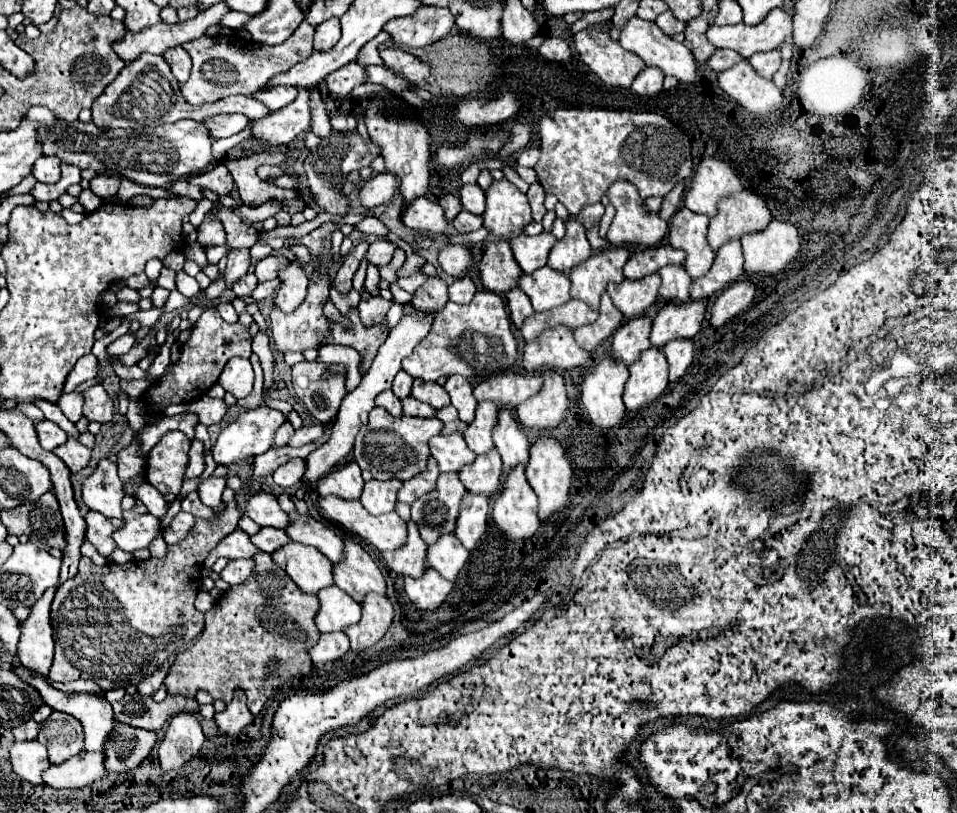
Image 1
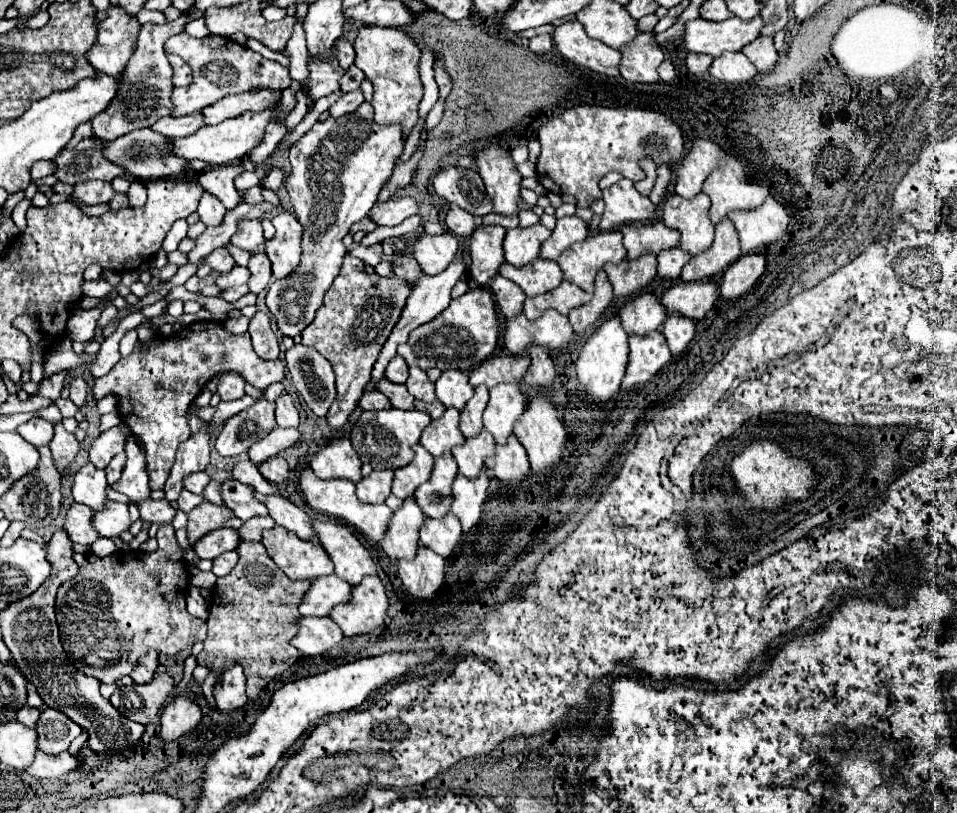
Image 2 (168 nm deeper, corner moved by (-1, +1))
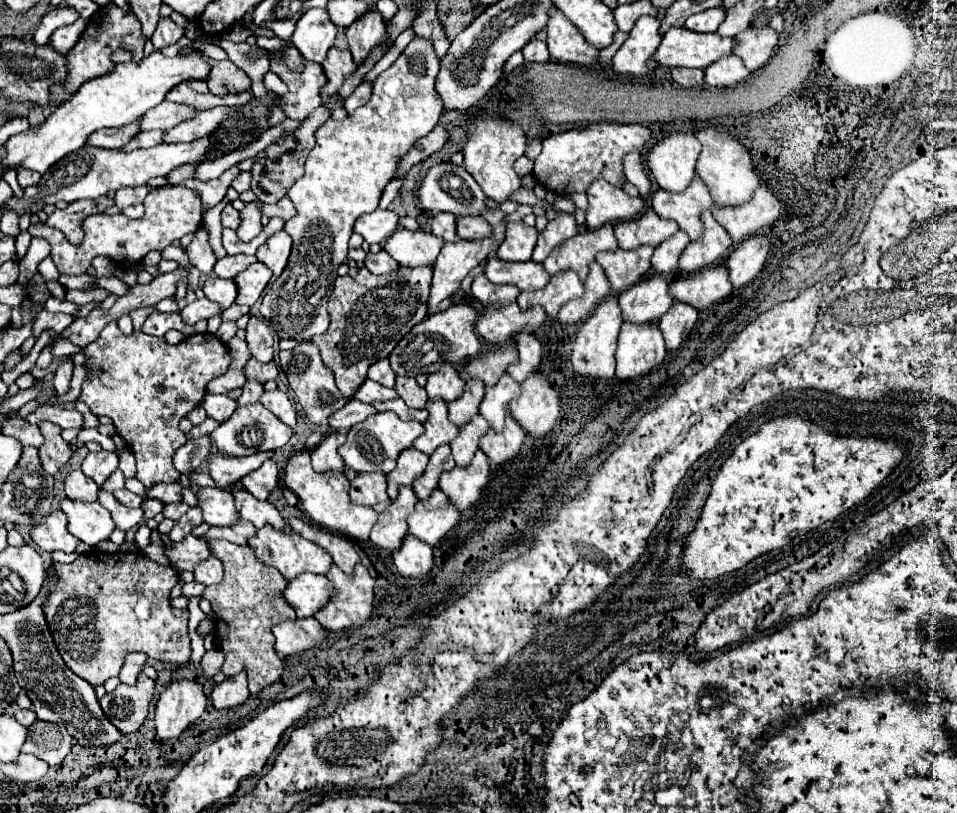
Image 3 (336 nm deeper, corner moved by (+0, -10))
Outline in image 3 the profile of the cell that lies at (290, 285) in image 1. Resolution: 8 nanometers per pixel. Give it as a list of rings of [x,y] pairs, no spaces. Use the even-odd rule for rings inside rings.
[[[277,231],[257,249],[257,259],[263,265],[267,265],[275,277],[279,277],[287,265],[289,251],[291,251],[291,237],[285,231]]]

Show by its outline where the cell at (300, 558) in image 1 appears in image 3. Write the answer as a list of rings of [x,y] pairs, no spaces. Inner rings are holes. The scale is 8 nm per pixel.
[[[263,527],[257,531],[257,535],[249,541],[249,545],[255,549],[255,555],[259,561],[263,561],[265,565],[275,567],[287,581],[295,579],[297,575],[301,575],[303,571],[311,571],[311,573],[319,573],[325,575],[333,563],[331,555],[327,555],[327,551],[323,551],[321,547],[317,547],[311,541],[305,541],[303,537],[299,537],[295,531],[275,531],[273,527]]]

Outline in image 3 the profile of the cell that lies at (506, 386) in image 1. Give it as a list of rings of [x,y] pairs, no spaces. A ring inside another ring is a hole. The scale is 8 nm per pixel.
[[[505,345],[489,353],[481,353],[477,359],[471,359],[467,367],[459,373],[465,381],[469,379],[479,379],[485,385],[495,385],[501,375],[507,373],[509,365],[517,363],[517,347],[515,345]]]

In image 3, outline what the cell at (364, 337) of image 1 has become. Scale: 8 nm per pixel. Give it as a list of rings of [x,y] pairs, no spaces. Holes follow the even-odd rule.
[[[363,267],[355,277],[349,277],[349,275],[337,277],[335,289],[331,293],[329,307],[327,307],[329,317],[331,317],[329,329],[323,335],[315,335],[311,343],[319,347],[325,367],[333,371],[337,387],[345,395],[345,399],[351,399],[355,391],[359,389],[359,385],[363,385],[371,363],[387,357],[395,349],[399,339],[403,339],[403,335],[411,331],[411,327],[415,327],[427,317],[427,297],[429,297],[431,275],[433,275],[431,267],[415,267],[415,269],[401,267],[399,271],[393,271],[391,275],[373,275],[371,271]]]

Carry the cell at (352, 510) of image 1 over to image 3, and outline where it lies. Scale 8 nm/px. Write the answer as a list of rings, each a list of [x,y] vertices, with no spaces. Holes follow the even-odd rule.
[[[301,451],[293,455],[285,467],[285,485],[299,497],[301,507],[307,511],[307,515],[321,527],[329,531],[337,531],[341,535],[369,541],[371,527],[375,525],[375,519],[379,517],[371,507],[357,507],[349,499],[349,481],[343,473],[315,473],[309,461],[309,451]]]

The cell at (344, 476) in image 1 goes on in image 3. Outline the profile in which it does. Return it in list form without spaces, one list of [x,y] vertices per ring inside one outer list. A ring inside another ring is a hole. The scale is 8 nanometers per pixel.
[[[337,431],[327,435],[311,453],[311,461],[315,471],[345,471],[345,463],[339,455],[339,447],[345,443],[345,433]]]

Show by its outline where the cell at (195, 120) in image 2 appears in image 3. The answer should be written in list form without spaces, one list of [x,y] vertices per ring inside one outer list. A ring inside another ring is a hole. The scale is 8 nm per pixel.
[[[141,131],[123,147],[123,151],[133,151],[133,149],[141,149],[141,147],[155,147],[155,145],[163,143],[163,135],[165,135],[165,131]]]

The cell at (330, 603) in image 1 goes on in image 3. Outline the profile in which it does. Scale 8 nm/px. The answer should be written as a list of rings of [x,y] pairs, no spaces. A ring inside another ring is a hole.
[[[301,573],[297,579],[289,581],[285,589],[285,599],[299,619],[313,617],[319,607],[325,607],[327,601],[331,601],[331,597],[335,597],[335,587],[331,587],[325,575],[315,573]]]

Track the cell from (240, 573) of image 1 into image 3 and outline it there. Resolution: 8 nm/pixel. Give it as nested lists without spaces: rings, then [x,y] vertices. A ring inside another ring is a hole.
[[[207,559],[203,563],[199,563],[195,569],[195,581],[203,583],[203,585],[213,585],[219,583],[223,579],[223,563],[219,563],[219,559]]]

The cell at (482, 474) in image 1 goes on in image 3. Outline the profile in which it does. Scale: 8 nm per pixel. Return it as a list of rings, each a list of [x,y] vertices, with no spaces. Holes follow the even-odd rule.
[[[477,415],[465,427],[461,427],[455,443],[451,443],[451,453],[453,453],[453,459],[459,467],[467,467],[467,463],[471,463],[471,459],[479,447],[479,439],[487,431],[489,431],[489,425],[481,415]]]

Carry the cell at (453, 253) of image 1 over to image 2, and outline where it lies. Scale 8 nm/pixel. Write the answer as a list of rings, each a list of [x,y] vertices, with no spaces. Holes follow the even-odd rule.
[[[422,232],[412,240],[410,246],[424,274],[442,272],[458,252],[458,240],[450,232],[436,234],[436,236]]]

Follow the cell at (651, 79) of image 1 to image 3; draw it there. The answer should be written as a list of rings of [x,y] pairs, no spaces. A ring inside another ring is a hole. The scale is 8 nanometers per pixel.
[[[641,17],[629,33],[629,39],[613,57],[613,71],[621,77],[645,77],[653,73],[651,61],[661,43],[659,19]]]

